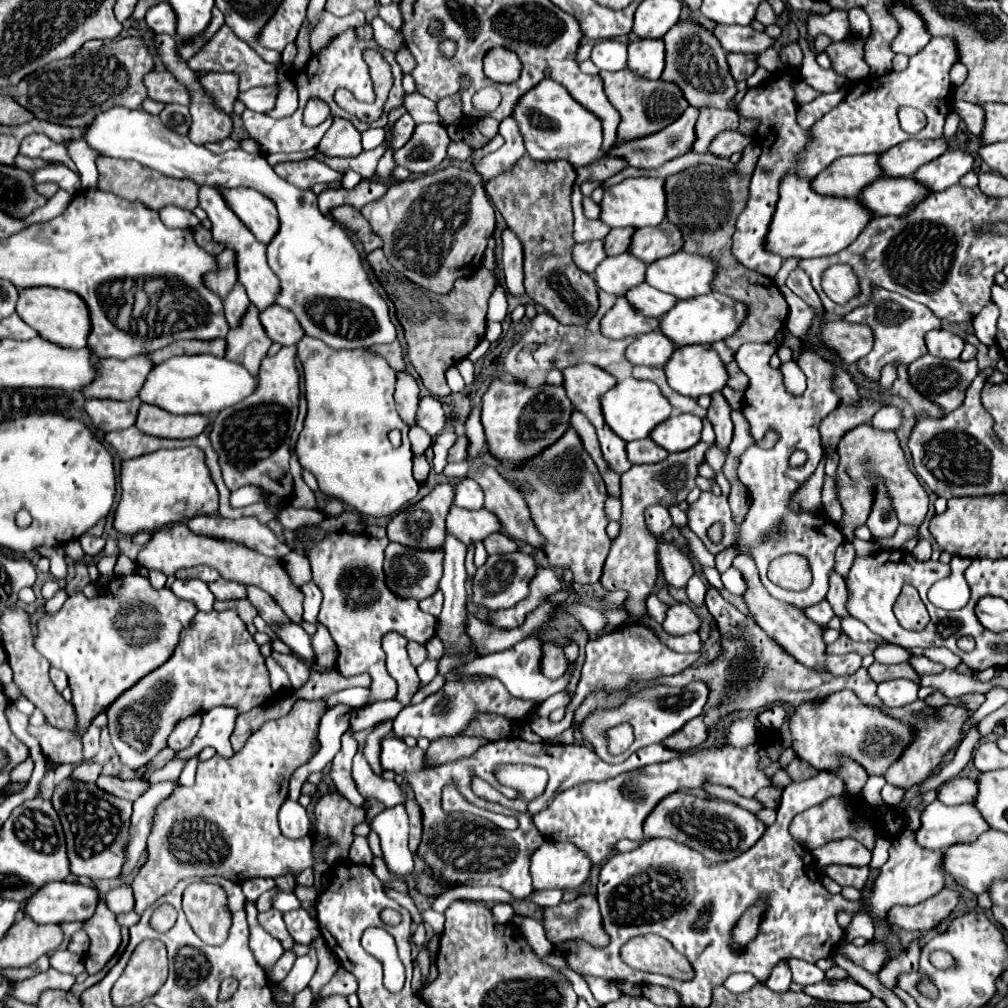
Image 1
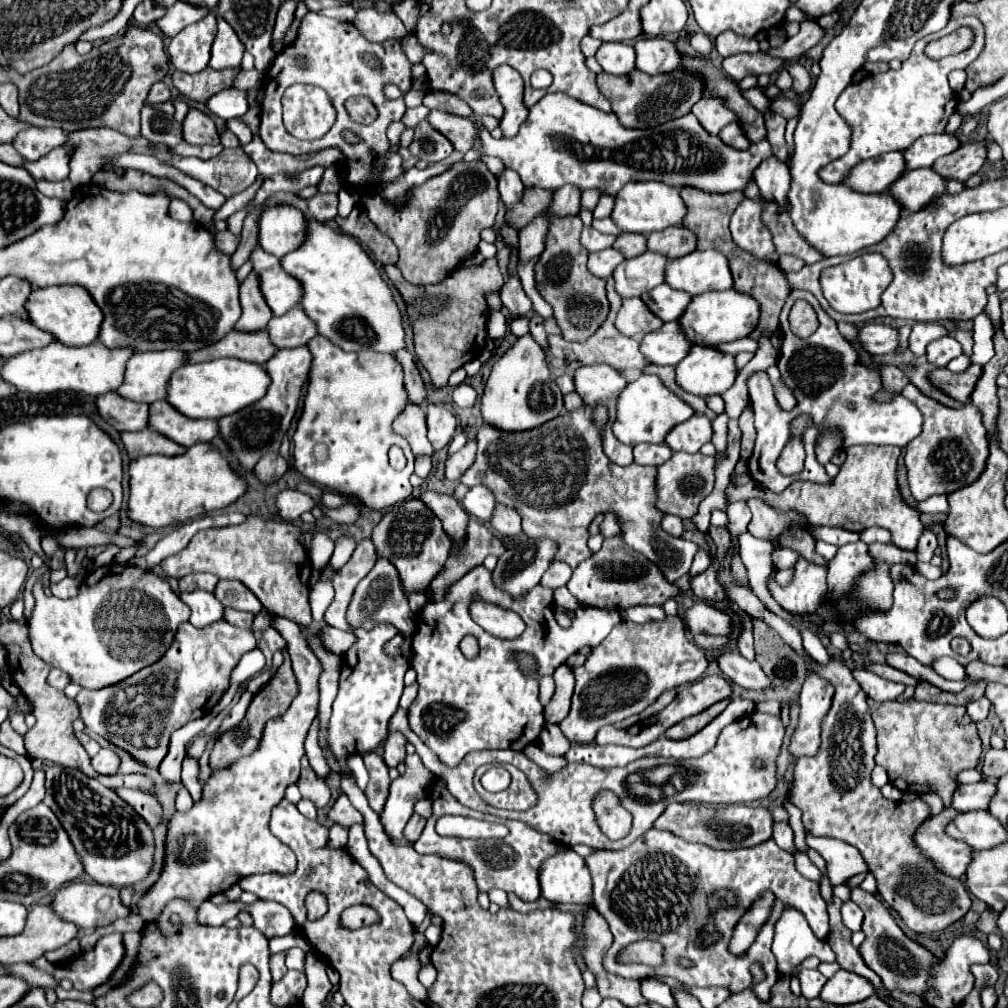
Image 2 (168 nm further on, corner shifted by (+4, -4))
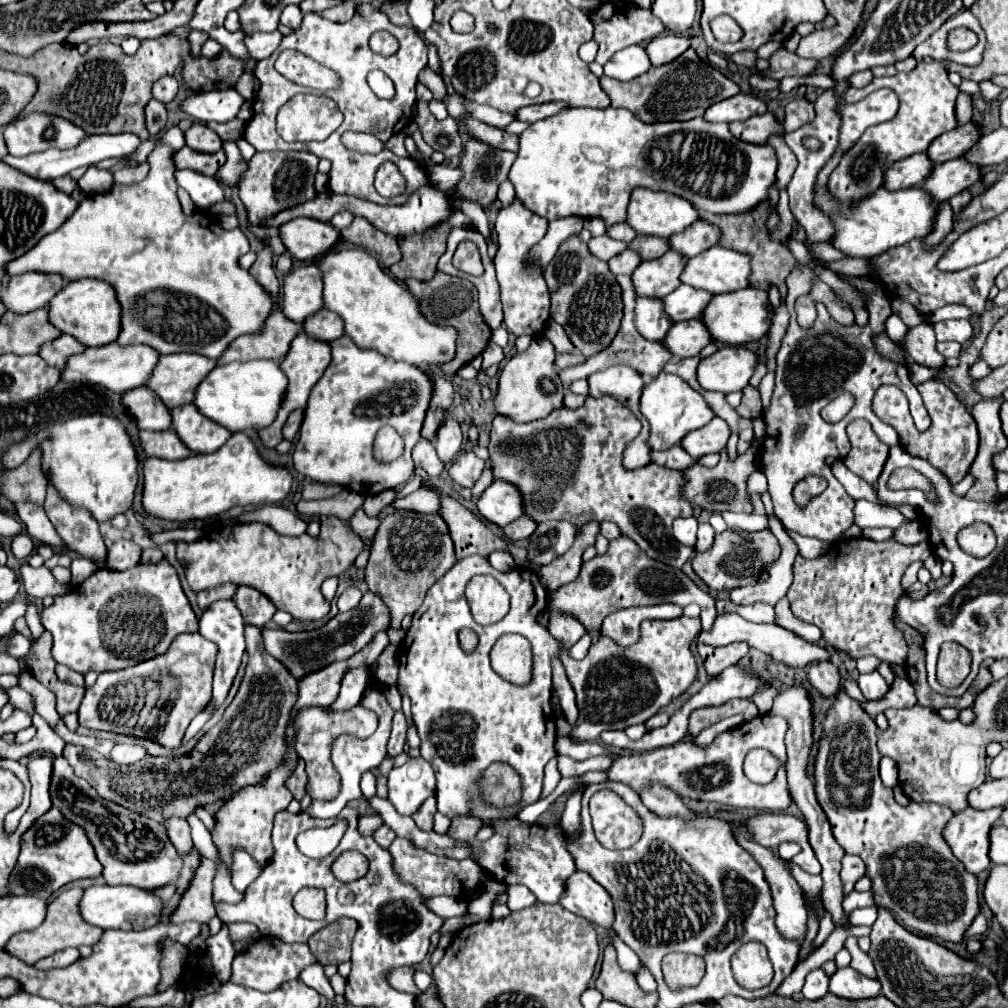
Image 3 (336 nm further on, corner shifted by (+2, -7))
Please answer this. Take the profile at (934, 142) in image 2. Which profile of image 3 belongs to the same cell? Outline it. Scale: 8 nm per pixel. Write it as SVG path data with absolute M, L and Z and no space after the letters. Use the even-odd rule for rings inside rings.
M974 122L962 124L950 132L944 132L942 136L938 136L938 140L934 140L934 144L930 144L928 156L934 162L946 162L952 158L960 158L980 140L980 136L982 134Z

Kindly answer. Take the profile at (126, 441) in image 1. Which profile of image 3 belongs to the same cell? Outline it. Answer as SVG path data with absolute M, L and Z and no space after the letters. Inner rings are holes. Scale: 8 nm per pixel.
M170 428L164 432L140 432L142 448L148 456L156 458L166 458L166 460L178 460L178 458L188 458L192 452L190 448L178 438L178 434Z

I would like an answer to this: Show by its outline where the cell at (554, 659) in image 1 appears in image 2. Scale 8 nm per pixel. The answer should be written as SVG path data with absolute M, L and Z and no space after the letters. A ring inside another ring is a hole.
M544 675L540 679L540 701L542 701L542 705L546 705L552 699L552 695L554 695L554 679L552 679L552 675Z

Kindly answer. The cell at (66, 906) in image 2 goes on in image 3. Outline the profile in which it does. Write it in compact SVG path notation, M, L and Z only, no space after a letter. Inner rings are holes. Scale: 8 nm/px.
M90 886L84 890L80 912L90 924L104 930L144 930L160 922L164 906L162 898L136 886Z

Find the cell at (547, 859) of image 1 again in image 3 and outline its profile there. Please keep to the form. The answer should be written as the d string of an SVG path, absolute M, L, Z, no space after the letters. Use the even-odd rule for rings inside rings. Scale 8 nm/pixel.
M578 870L570 878L570 884L566 886L566 896L562 896L560 904L578 916L584 916L586 920L590 920L600 928L606 928L606 930L612 928L612 922L614 922L612 898L586 872Z

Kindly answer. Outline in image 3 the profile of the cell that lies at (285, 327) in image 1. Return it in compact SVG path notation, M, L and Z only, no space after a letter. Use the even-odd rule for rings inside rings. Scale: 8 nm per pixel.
M322 308L314 316L306 318L304 330L310 338L322 340L322 342L332 342L344 334L344 322L336 312Z

